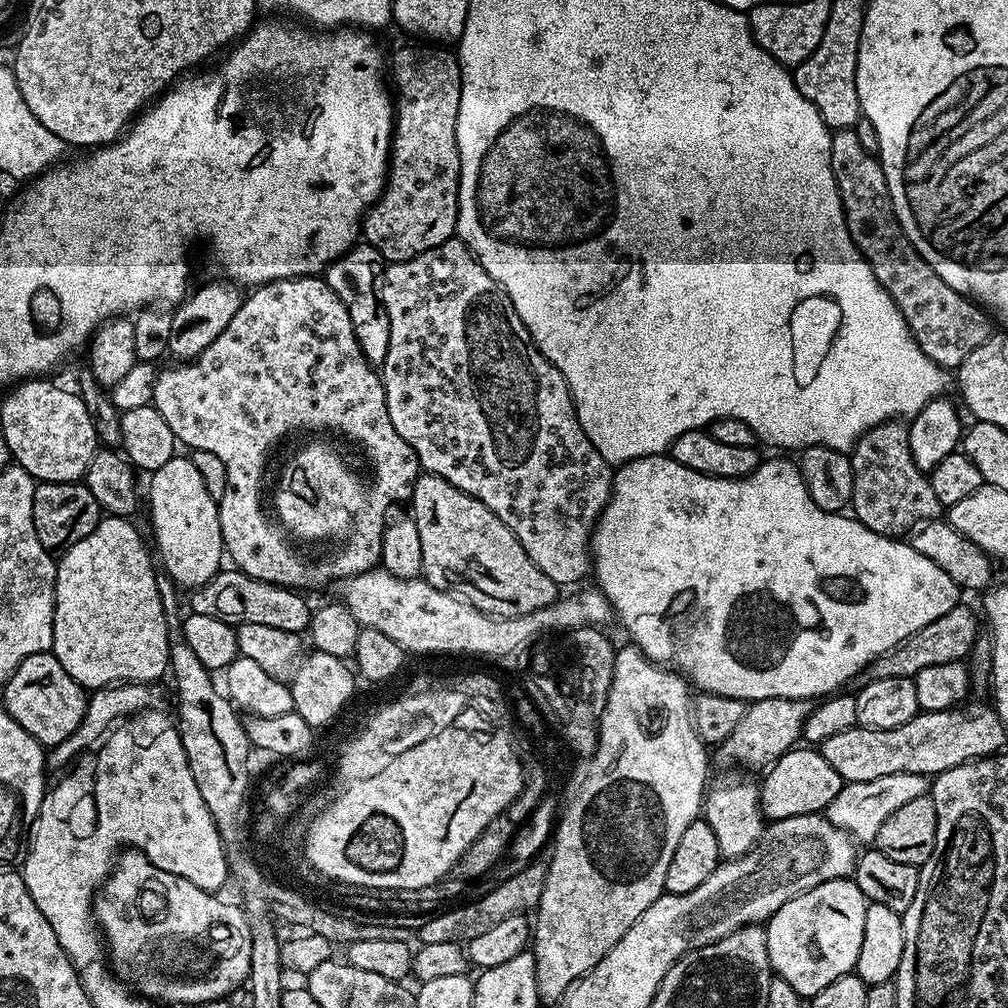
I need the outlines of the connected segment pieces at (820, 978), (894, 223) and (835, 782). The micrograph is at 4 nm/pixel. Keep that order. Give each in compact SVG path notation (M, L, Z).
M852 878L822 882L822 886L790 898L764 928L773 973L790 982L801 998L814 997L826 990L830 982L849 975L858 962L858 950L862 950L862 930L866 927L869 903Z
M842 128L832 132L830 142L830 166L834 170L834 182L842 202L846 226L854 246L874 270L874 278L890 294L902 318L906 318L916 340L939 368L959 369L960 364L982 342L993 335L994 324L987 312L968 297L958 294L924 261L922 254L906 238L896 217L894 202L890 198L890 186L877 157L866 154L862 142L858 142L855 128Z
M812 746L790 749L771 765L763 776L760 808L769 821L823 813L830 806L830 802L838 798L838 790L842 790L846 783L838 774L838 770L834 770L834 766L830 766L830 762L826 762L819 750Z

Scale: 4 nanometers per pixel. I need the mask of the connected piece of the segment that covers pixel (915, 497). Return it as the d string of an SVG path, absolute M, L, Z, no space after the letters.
M888 420L862 434L851 450L850 459L854 470L854 494L850 512L858 522L862 522L862 526L874 530L874 534L900 538L919 528L921 524L928 523L929 520L941 519L942 505L934 495L934 486L930 486L926 473L918 470L918 466L914 466L910 454L908 429L903 423Z

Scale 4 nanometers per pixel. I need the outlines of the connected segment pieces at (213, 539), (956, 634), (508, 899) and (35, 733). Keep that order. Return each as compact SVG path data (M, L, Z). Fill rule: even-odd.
M187 455L172 456L166 466L158 466L158 470L151 473L149 480L152 481L148 484L148 508L152 511L152 536L156 539L154 552L159 567L181 589L201 588L215 578L221 571L223 564L220 563L226 560L220 505L210 498L201 475Z
M961 602L950 610L946 610L942 618L930 622L930 626L922 626L922 630L910 634L910 638L903 640L897 648L892 648L886 654L879 656L877 660L873 660L866 669L867 679L915 678L918 670L926 670L926 666L942 666L942 662L964 660L981 635L980 624L966 604Z
M533 862L526 868L513 871L511 873L513 876L508 876L501 884L494 885L485 896L480 896L477 900L462 905L461 908L452 908L449 912L438 913L439 911L437 911L435 914L429 915L425 919L429 920L420 928L419 943L454 942L463 945L467 941L478 938L478 934L486 934L486 930L498 926L498 922L502 922L506 918L531 913L540 906L547 873L547 863Z
M51 651L22 658L22 664L2 686L2 692L2 707L8 711L10 718L14 718L14 722L18 722L22 730L29 732L36 741L45 746L66 742L66 738L70 738L74 730L78 730L88 705L86 689L74 682L74 678L70 678L66 670L62 670L62 662L58 662Z

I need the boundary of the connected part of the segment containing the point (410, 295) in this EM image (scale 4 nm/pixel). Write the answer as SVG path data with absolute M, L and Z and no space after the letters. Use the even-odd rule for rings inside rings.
M453 238L442 242L442 246L434 246L434 250L426 250L422 254L418 254L409 260L397 260L389 263L387 267L385 267L382 278L380 279L380 297L382 298L382 306L386 306L386 314L390 318L390 350L386 350L386 358L382 365L382 379L384 382L384 394L386 396L386 410L388 411L390 422L394 422L394 430L398 430L400 437L414 450L420 467L425 473L446 478L446 482L458 486L458 490L462 490L466 494L478 498L478 502L482 502L486 505L487 508L512 531L514 538L518 538L518 542L522 546L522 550L526 550L530 562L534 562L534 566L538 566L538 570L542 570L542 574L546 574L546 578L553 580L557 586L576 583L576 585L579 585L581 583L579 580L582 579L584 575L589 575L590 572L590 541L592 538L592 530L596 527L596 521L599 520L602 513L604 513L604 507L608 505L609 500L612 498L614 468L613 465L606 462L606 458L602 458L602 454L598 454L598 450L594 450L594 442L590 442L590 438L586 438L586 430L582 430L582 426L578 422L576 408L572 404L572 395L566 386L566 380L562 378L562 374L557 368L536 349L536 343L534 343L531 334L526 330L522 318L518 318L518 314L514 310L514 306L510 302L508 295L500 289L498 281L494 278L490 278L490 274L486 274L486 270L477 262L475 256L472 255L472 251L464 245L464 241L459 238Z

